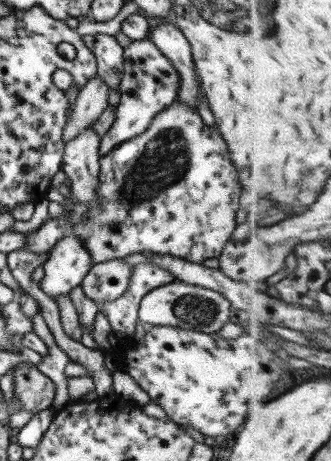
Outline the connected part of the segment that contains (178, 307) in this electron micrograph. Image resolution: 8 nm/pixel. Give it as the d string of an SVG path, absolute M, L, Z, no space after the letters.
M181 281L167 283L148 291L138 305L137 317L145 326L189 328L198 332L217 332L227 323L231 307L224 295L209 288Z

